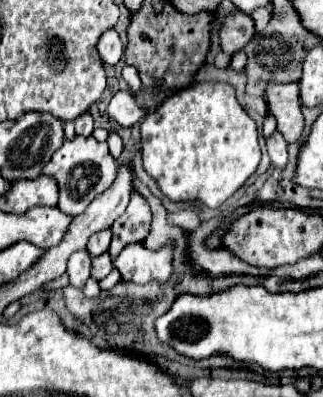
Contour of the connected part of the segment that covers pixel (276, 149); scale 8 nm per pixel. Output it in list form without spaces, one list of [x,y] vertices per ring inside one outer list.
[[[273,132],[267,138],[267,152],[271,156],[271,164],[283,168],[287,164],[287,142],[279,132]]]

